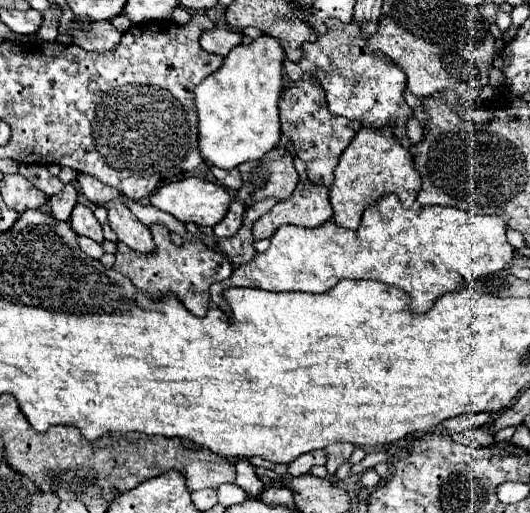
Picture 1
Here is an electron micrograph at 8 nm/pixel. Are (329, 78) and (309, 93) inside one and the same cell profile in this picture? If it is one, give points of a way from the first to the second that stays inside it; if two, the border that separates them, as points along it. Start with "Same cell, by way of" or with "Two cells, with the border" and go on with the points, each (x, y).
Two cells, with the border (288, 80), (298, 82), (305, 74), (311, 74), (312, 79), (319, 82), (319, 86), (326, 90), (327, 106), (330, 113), (344, 117)

